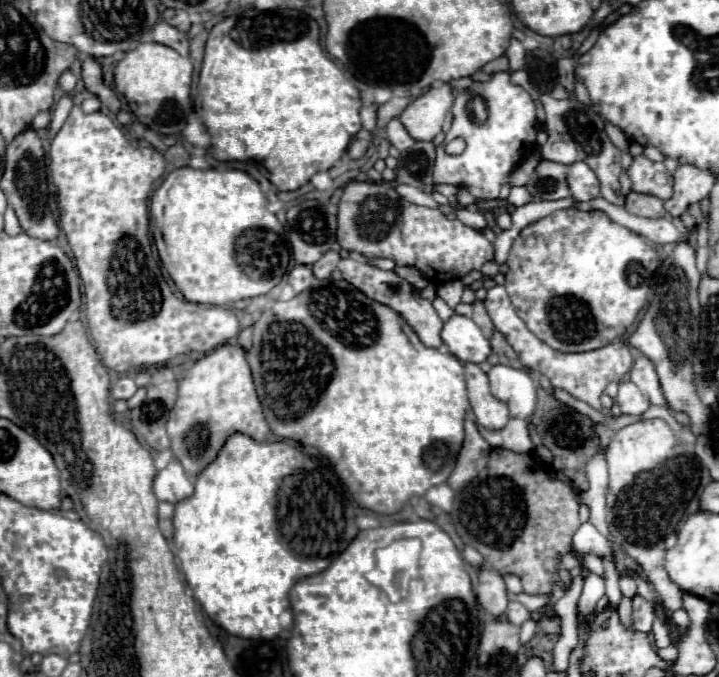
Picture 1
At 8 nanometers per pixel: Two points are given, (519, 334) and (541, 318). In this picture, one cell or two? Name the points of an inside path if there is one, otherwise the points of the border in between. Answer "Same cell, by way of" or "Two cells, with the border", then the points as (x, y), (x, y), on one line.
Two cells, with the border (507, 292), (519, 318), (523, 319), (527, 328), (539, 340), (548, 344), (551, 348), (559, 352), (585, 353), (608, 346)

